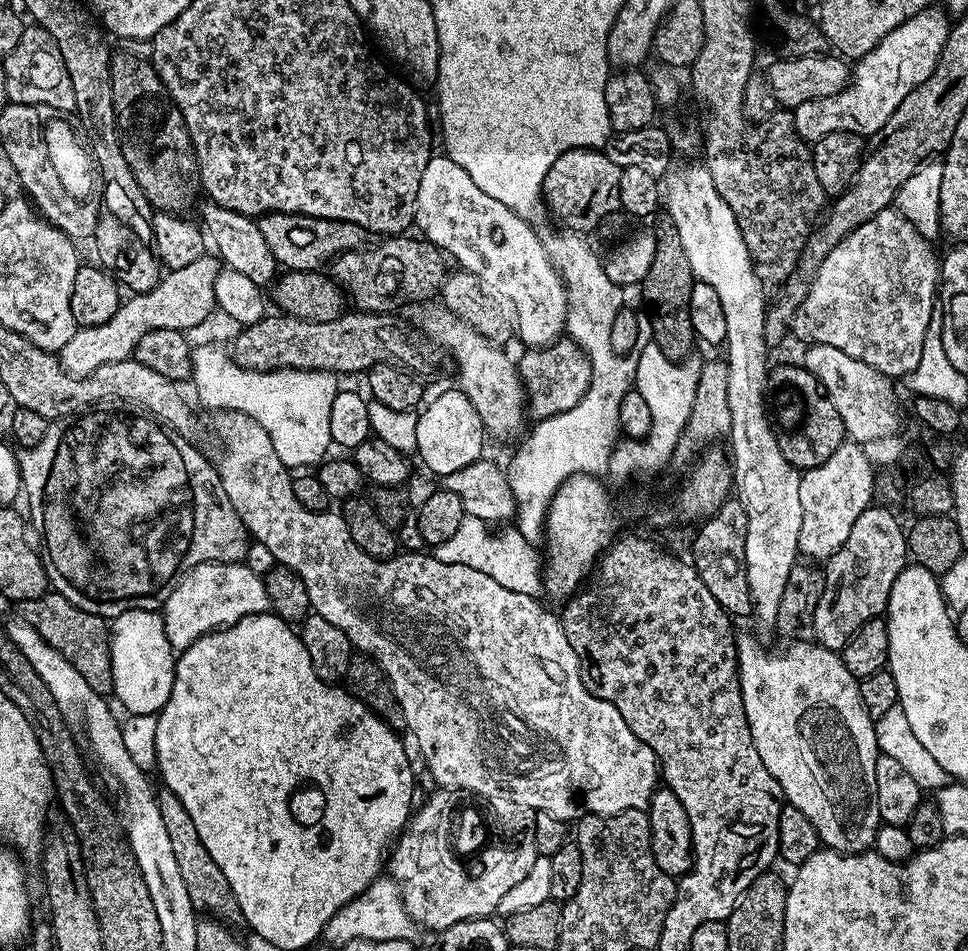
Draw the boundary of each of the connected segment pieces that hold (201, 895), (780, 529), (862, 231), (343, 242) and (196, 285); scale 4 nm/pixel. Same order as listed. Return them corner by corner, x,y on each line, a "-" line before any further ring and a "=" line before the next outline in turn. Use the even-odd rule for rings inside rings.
167,790
161,791
158,799
162,810
162,823
166,825
174,849
174,859
178,861
182,879
186,882
186,890
190,893
190,902
195,906
197,913
207,914
211,919
227,924
233,930
239,929
244,924
244,915
234,898
234,890
230,890
226,874
218,870
218,862
210,858
210,850
202,846
202,838
198,838
198,830
194,827
186,806
182,806
176,795
=
700,162
678,164
669,167
663,177
662,200
666,214
678,226
678,238
682,238
686,258
690,258
693,277
701,284
714,286
718,298
722,298
722,310
726,310
734,496
742,502
742,510
746,510
746,574
754,620
771,629
778,618
778,606
790,570
794,570
801,555
798,534
802,527
802,507
798,488
802,472
786,462
780,437
770,419
769,397
768,400
764,397
764,391
767,393
770,388
770,346
764,340
766,290
754,270
734,210
718,194
708,167
=
889,206
878,214
874,214
874,218
862,222
862,226
858,226
846,238
842,238
842,242
838,242
838,246
834,246
834,250
830,250
830,254
826,254
826,258
811,277
806,298
798,306
796,315
792,317
791,335
793,337
796,335
798,339
804,340
805,345
829,344
834,346
838,350
850,354
850,358
858,358
862,362
866,362
866,366
874,366
874,370
878,370
884,376
911,377
918,362
922,362
922,346
926,342
926,330
934,318
932,307
936,304
936,296
938,300
938,285
942,280
942,260
941,257
940,260
936,257
936,252
932,248
935,248
933,241
922,238
922,234
918,234
918,230
914,230
914,222
910,222
903,214
897,212
895,207
=
268,212
258,220
262,238
270,246
277,265
294,272
315,272
331,265
344,252
354,252
369,243
370,233
354,222
342,222
330,218
314,218
306,214
289,212
=
206,254
190,266
173,268
161,275
156,287
148,292
129,295
121,303
119,310
107,322
98,326
77,327
74,338
59,350
60,365
71,376
85,376
106,362
122,362
135,353
142,334
150,330
178,330
187,333
188,328
196,328
211,312
217,311
214,296
214,278
222,271
222,264
215,255

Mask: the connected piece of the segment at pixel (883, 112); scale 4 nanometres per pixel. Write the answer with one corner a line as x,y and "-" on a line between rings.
936,6
923,8
890,30
890,34
886,34
886,38
882,38
882,42
878,42
870,54
855,61
854,75
841,92
830,98
802,102
802,106
795,108
790,119
796,133
806,142
815,142
826,138
826,134
839,132
853,132
865,138
875,136
882,126
886,126
890,114
902,106
902,98
906,98
910,90
922,86
922,82
934,74
949,31
950,16
947,11

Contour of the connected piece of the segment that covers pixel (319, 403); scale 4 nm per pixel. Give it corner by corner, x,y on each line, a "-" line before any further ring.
196,344
192,350
192,374
191,383
196,383
196,392
200,395
200,400
208,408
220,408
216,410
231,410
233,412
244,412
250,418
254,418
254,422
258,422
258,426
262,426
262,430
266,430
266,434
270,434
270,442
274,442
274,450
278,450
278,458
284,463
285,468
289,470
308,470
313,466
319,465
321,461
329,455
328,448
333,447
330,438
330,406
334,406
334,398
338,391
336,385
337,377
331,372
304,372
300,368
276,368
273,372
255,372
249,368
243,368
233,362
231,355
227,351
224,352
216,344

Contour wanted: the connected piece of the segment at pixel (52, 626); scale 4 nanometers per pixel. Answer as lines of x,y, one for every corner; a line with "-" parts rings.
49,590
43,596
21,600
15,605
15,615
26,621
82,678
86,678
90,690
99,696
107,697
112,691
112,659
110,658
110,624
103,616
95,616
70,602
55,590

